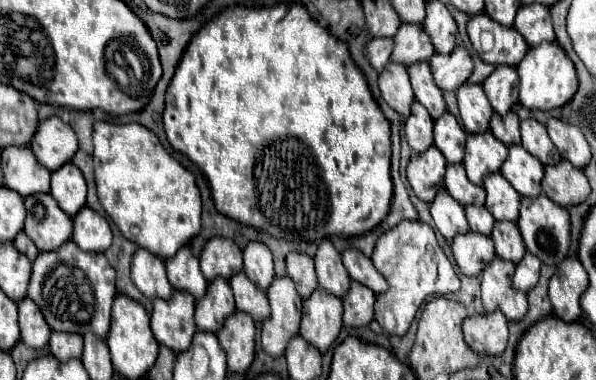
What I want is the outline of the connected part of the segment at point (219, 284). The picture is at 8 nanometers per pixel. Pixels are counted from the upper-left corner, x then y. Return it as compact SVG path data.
M215 279L209 283L207 295L195 305L195 323L199 331L217 333L223 321L235 313L235 301L227 279Z

